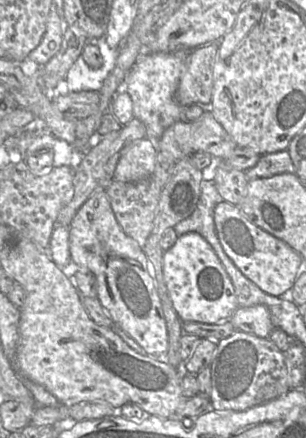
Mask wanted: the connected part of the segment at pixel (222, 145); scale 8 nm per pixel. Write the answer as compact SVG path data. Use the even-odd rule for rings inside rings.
M206 110L196 121L179 121L167 128L159 141L158 152L169 154L176 161L198 152L208 153L214 159L227 159L236 148L238 146L217 122L212 112Z

